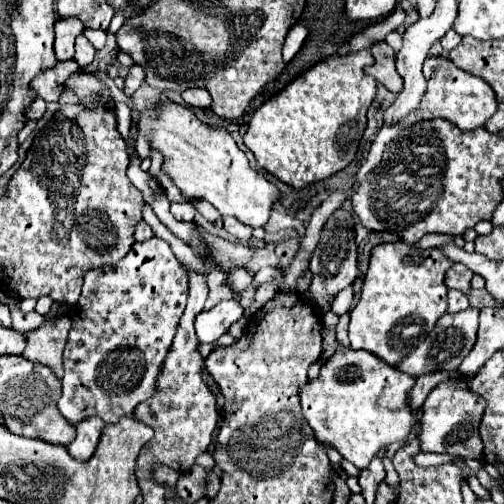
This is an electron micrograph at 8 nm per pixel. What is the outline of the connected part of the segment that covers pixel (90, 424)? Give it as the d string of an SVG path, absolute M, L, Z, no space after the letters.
M88 417L76 425L76 439L66 447L68 453L76 461L88 461L96 449L96 443L100 439L100 431L104 427L104 421L96 417Z

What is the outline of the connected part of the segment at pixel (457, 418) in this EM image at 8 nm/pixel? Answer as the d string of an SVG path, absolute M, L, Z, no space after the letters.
M454 375L434 387L424 401L420 419L420 443L424 451L482 459L480 419L484 415L484 399L480 399L480 395L472 395L472 391L468 391L468 383L468 377Z

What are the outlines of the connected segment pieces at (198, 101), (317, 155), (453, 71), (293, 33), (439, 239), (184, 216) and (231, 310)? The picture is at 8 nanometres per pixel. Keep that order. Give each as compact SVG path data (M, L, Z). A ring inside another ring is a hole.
M196 87L196 89L186 89L184 93L182 93L182 97L184 97L184 101L188 103L188 105L192 105L192 107L210 107L210 103L212 103L212 99L210 99L210 93L206 91L206 89L200 89L200 87Z
M368 49L346 55L334 53L262 103L244 135L244 145L254 153L258 165L296 189L350 165L366 129L366 111L376 95L376 81L364 75L366 65L372 65Z
M428 57L424 63L424 77L428 81L426 95L424 95L420 107L416 111L412 111L402 121L402 125L414 125L424 119L442 117L442 119L448 119L450 123L454 123L456 127L460 127L462 131L472 131L472 129L484 127L488 123L488 119L496 113L496 97L494 97L492 87L484 79L458 69L450 59Z
M296 23L296 25L288 31L286 43L284 43L284 51L282 51L286 63L300 51L300 47L302 47L306 35L308 35L308 29L304 29L304 25L300 25L300 23Z
M426 235L424 239L420 239L416 243L416 247L422 247L422 249L426 249L426 247L438 247L438 245L450 243L450 241L452 241L450 235Z
M172 203L170 205L170 213L178 219L178 221L192 221L196 207L192 203Z
M224 299L214 309L202 311L194 321L200 343L214 343L220 335L228 331L234 321L242 317L242 311L244 309L238 299Z

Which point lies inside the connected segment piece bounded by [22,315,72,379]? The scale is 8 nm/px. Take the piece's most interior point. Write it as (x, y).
(45, 345)

